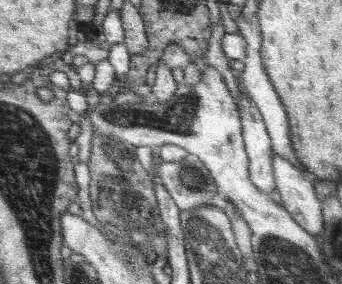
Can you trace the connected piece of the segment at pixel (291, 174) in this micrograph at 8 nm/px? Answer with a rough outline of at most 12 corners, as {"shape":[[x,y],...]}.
{"shape":[[272,149],[272,171],[295,222],[319,235],[324,210],[313,181]]}

